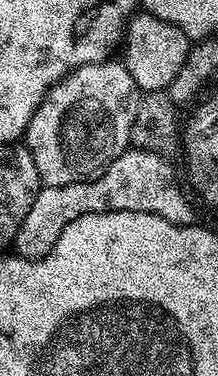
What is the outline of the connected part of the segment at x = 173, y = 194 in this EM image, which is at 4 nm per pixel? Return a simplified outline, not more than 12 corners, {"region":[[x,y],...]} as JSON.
{"region":[[127,150],[104,172],[42,187],[16,255],[43,258],[83,214],[194,223],[174,165]]}

